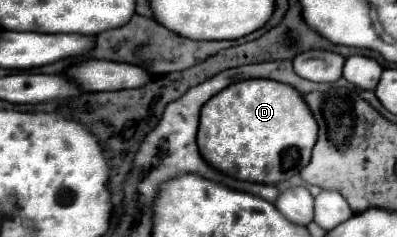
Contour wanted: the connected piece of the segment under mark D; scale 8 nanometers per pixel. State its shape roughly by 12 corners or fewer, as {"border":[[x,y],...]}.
{"border":[[237,81],[201,107],[197,143],[241,181],[311,159],[317,123],[293,85]]}

